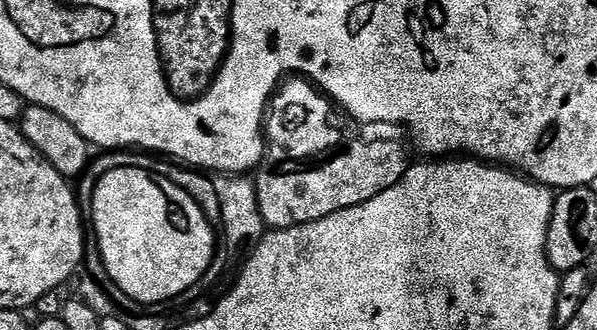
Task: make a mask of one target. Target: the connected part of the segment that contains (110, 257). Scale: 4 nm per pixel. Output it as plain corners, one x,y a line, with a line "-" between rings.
126,165
119,169
111,169
111,173
107,173
95,185
91,196
93,202
93,227
91,223
91,231
97,234
96,250
103,257
103,265
107,269
107,273
111,277
111,281
115,281
115,285
119,285
119,289
123,289
123,293
127,293
127,297
131,297
135,301
143,301
144,303
169,303
173,299
180,300
186,291
200,281
207,273
207,269
215,262
216,251
219,251
219,239
213,236
215,231
214,224
203,213
203,209
199,209
199,205
195,205
195,201
183,189
179,189
179,185
175,185
170,179
165,179
161,175
155,175
152,171
144,166
132,167

